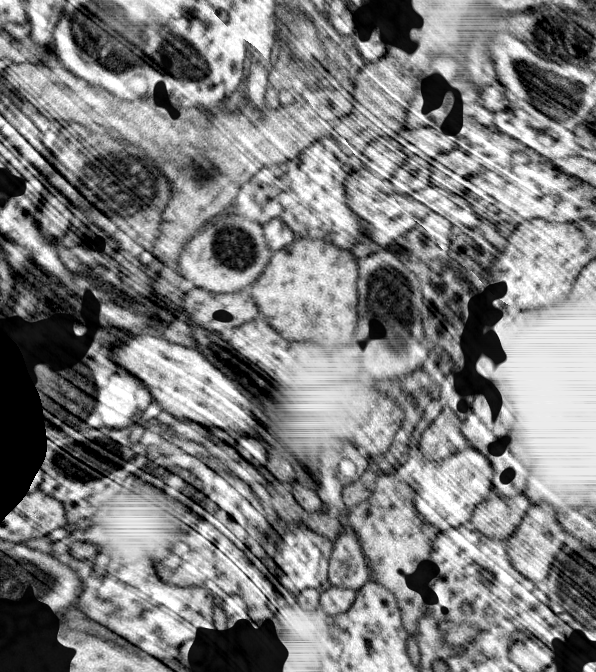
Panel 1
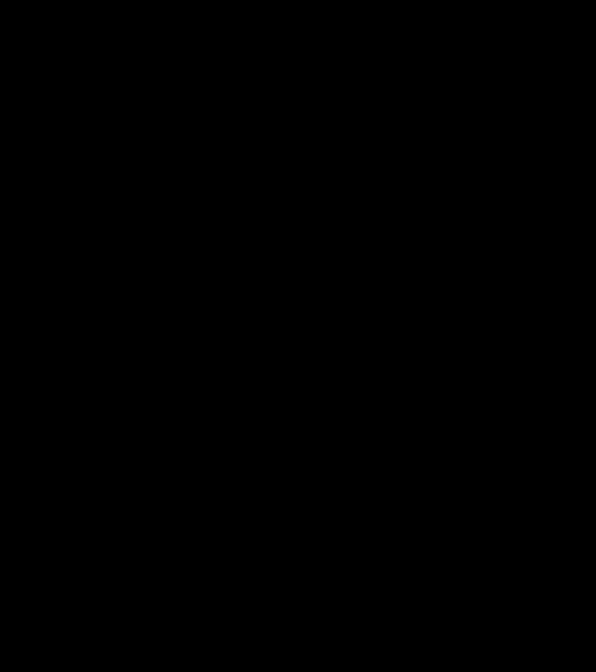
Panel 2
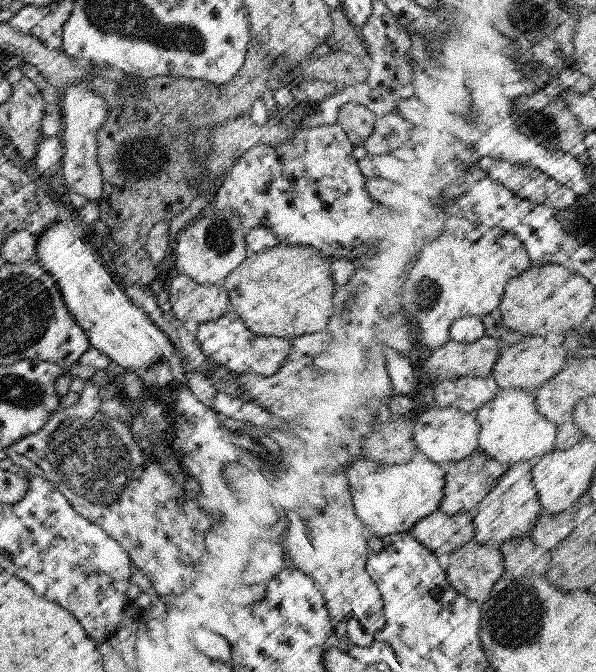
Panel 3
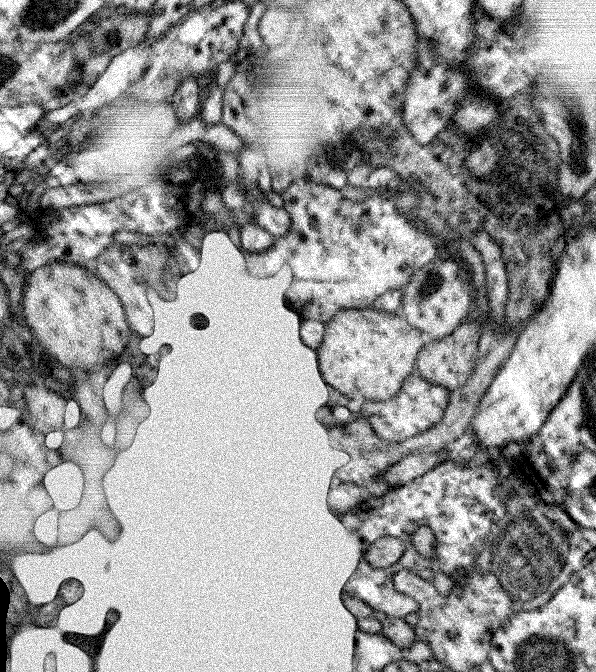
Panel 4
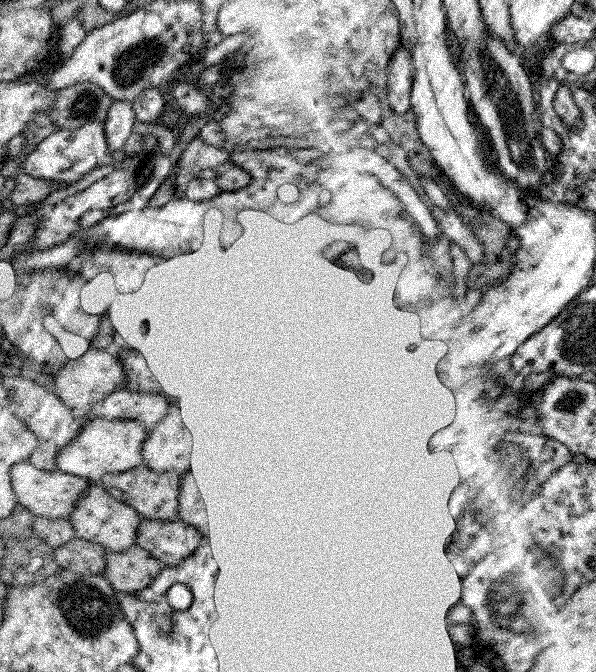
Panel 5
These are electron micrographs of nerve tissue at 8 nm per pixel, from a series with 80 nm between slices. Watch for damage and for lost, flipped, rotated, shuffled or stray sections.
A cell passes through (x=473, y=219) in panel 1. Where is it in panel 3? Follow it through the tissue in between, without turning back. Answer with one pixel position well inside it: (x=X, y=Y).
(x=387, y=168)

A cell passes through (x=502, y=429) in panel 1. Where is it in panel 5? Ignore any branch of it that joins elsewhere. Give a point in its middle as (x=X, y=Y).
(x=182, y=441)

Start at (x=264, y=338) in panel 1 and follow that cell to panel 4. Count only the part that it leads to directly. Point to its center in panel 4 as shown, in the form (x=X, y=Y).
(x=421, y=404)

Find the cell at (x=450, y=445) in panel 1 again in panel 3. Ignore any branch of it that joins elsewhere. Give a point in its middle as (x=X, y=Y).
(x=389, y=444)

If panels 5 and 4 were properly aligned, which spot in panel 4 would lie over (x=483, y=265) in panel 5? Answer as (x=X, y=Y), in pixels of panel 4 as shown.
(x=521, y=295)

